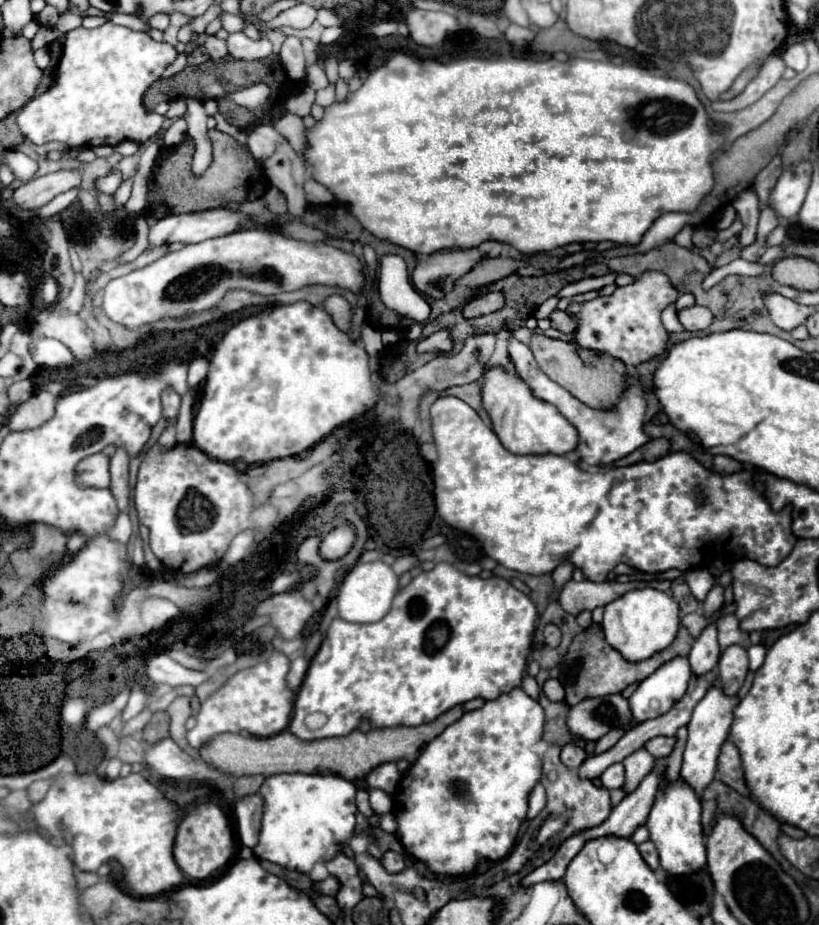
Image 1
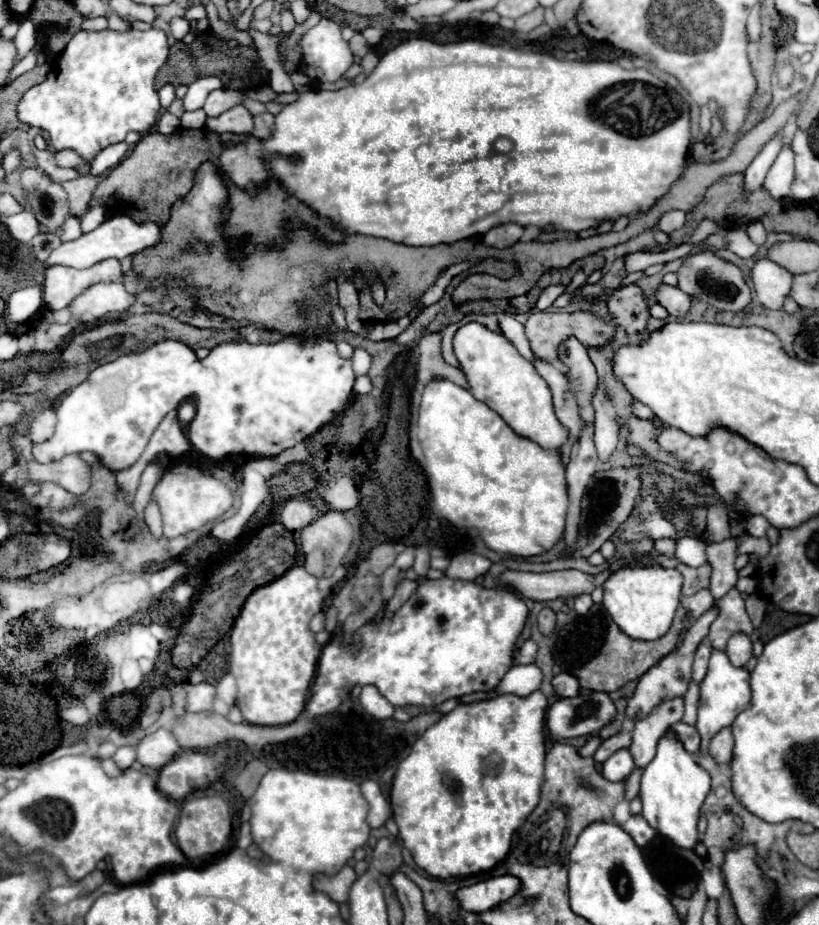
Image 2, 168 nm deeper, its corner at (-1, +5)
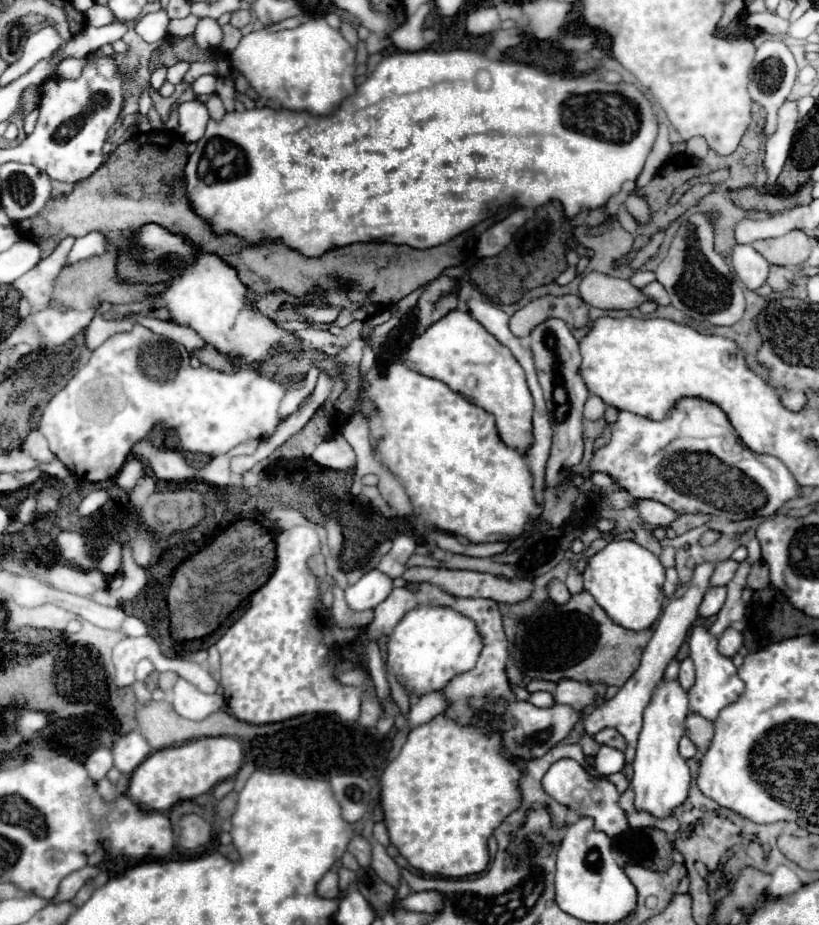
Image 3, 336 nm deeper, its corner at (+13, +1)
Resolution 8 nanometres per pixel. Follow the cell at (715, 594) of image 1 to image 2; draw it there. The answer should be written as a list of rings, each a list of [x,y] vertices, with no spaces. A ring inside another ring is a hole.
[[[732,537],[732,539],[726,539],[722,543],[708,543],[706,555],[708,555],[708,563],[712,565],[710,593],[718,601],[738,581],[738,571],[734,567],[734,561],[736,561],[736,539]]]

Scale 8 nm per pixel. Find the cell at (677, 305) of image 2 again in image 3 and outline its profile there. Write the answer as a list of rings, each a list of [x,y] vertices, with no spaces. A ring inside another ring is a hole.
[[[598,271],[582,275],[578,291],[588,305],[598,309],[636,309],[644,301],[650,301],[630,281],[610,277]]]

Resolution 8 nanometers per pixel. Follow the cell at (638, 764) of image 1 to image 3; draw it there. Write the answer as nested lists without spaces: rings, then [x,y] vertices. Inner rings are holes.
[[[704,561],[694,569],[694,575],[692,575],[692,581],[690,581],[686,593],[682,597],[674,597],[668,603],[668,607],[662,611],[662,615],[658,619],[658,625],[652,633],[652,639],[648,641],[648,645],[642,653],[642,661],[640,661],[638,669],[634,671],[634,675],[620,687],[620,691],[612,699],[606,699],[604,703],[596,705],[590,715],[582,717],[586,733],[598,733],[606,727],[614,727],[614,729],[620,731],[624,735],[626,743],[628,743],[628,749],[626,749],[626,761],[628,763],[634,761],[634,749],[636,749],[636,741],[638,741],[638,735],[640,735],[640,729],[642,729],[642,709],[646,709],[646,705],[650,701],[650,693],[654,691],[654,685],[662,679],[664,669],[676,657],[680,645],[684,643],[684,639],[690,631],[690,627],[696,623],[698,607],[704,599],[704,593],[710,587],[710,577],[712,577],[714,569],[716,569],[716,563],[710,563],[710,561]]]

